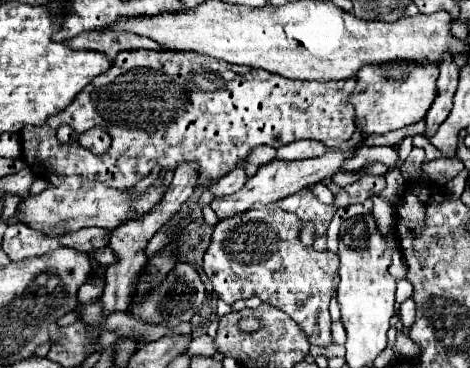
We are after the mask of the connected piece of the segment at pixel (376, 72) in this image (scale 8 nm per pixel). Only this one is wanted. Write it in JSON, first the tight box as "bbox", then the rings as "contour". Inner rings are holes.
{"bbox":[349,64,437,134],"contour":[[[367,64],[357,72],[357,86],[349,96],[355,106],[355,124],[365,134],[385,134],[425,118],[437,92],[437,66],[427,64]]]}

